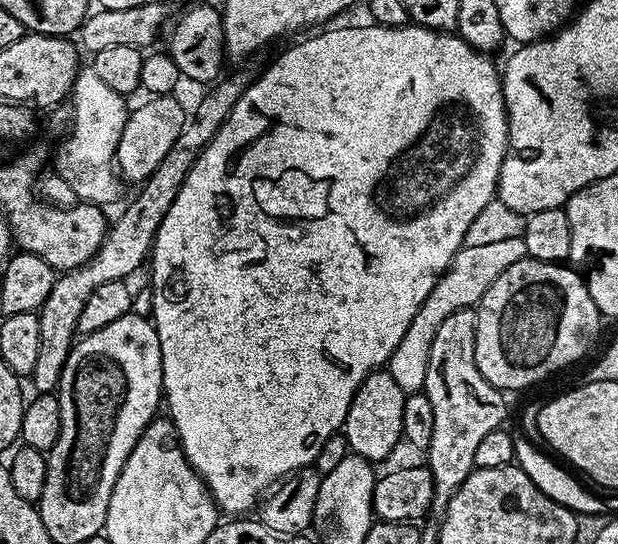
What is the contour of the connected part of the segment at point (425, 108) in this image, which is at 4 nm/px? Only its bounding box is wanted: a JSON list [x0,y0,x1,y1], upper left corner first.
[149,24,507,516]

